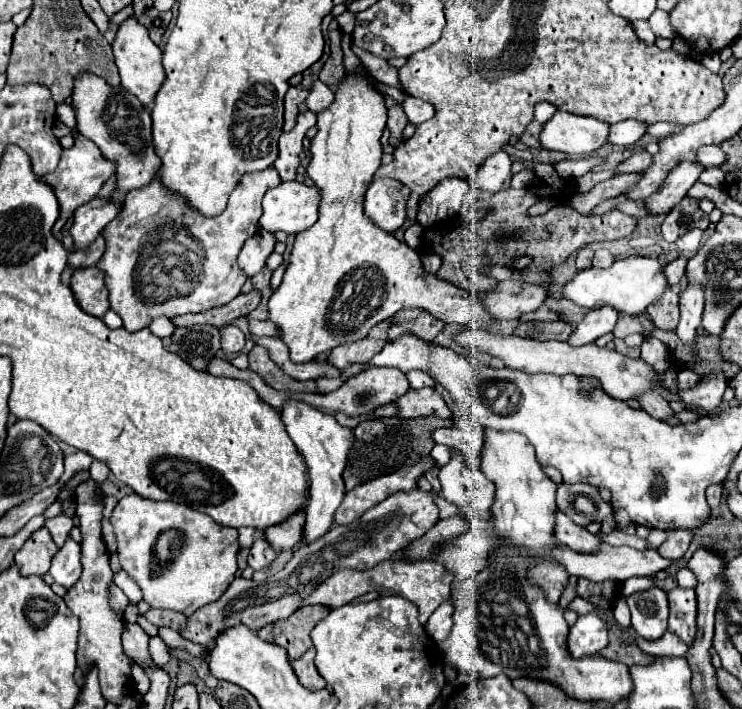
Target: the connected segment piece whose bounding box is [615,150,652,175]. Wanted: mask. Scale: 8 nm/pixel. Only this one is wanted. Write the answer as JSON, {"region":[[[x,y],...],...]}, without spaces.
{"region":[[[646,150],[633,154],[616,167],[615,175],[632,172],[642,172],[652,162],[652,155]]]}

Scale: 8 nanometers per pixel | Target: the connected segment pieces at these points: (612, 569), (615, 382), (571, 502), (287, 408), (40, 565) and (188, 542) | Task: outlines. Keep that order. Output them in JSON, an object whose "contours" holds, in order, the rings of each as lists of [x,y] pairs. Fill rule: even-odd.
{"contours":[[[[602,542],[602,548],[598,548],[598,552],[592,552],[590,556],[582,554],[582,552],[574,552],[566,546],[560,546],[556,544],[554,552],[550,552],[548,560],[558,560],[560,564],[564,564],[566,572],[570,576],[576,576],[576,578],[588,578],[592,582],[602,582],[602,580],[618,580],[618,582],[624,582],[632,576],[652,576],[656,574],[658,570],[666,570],[670,566],[670,560],[662,558],[656,550],[634,550],[630,546],[610,546],[610,544],[604,544]]],[[[476,326],[464,328],[462,332],[452,336],[456,344],[470,352],[486,352],[490,356],[496,356],[504,362],[504,366],[522,370],[526,374],[538,374],[538,372],[552,372],[552,374],[576,374],[576,376],[592,376],[602,382],[602,388],[608,396],[616,400],[630,400],[640,396],[642,392],[650,390],[652,378],[656,378],[656,372],[640,358],[632,360],[622,356],[616,350],[606,350],[598,348],[596,344],[586,344],[580,348],[572,348],[566,342],[550,340],[550,342],[540,342],[540,340],[528,340],[528,338],[518,338],[516,334],[494,334],[488,330],[480,330]]],[[[562,482],[558,486],[556,504],[558,510],[562,510],[570,520],[574,520],[580,526],[602,522],[612,514],[612,506],[600,498],[596,488],[584,482],[578,484]]],[[[286,400],[280,408],[282,422],[286,426],[286,432],[298,452],[304,456],[310,476],[310,500],[306,506],[306,526],[304,526],[304,542],[310,544],[318,538],[322,538],[334,524],[334,510],[340,506],[344,498],[344,480],[342,472],[346,468],[346,456],[354,442],[354,434],[350,428],[344,428],[336,422],[334,416],[328,418],[322,410],[296,400]]],[[[40,528],[34,532],[26,544],[16,552],[16,564],[20,566],[22,576],[44,576],[50,568],[52,556],[58,552],[58,546],[54,544],[50,532],[46,528]]],[[[128,494],[118,500],[116,508],[112,510],[110,522],[118,538],[120,566],[138,582],[144,600],[152,608],[176,610],[184,616],[190,616],[204,604],[218,600],[228,584],[234,580],[234,572],[238,570],[236,552],[240,548],[238,530],[210,520],[208,514],[196,512],[186,504],[170,500],[154,502],[138,494]],[[164,530],[180,530],[182,544],[178,554],[156,574],[152,562],[154,544],[156,536],[160,536]]]]}

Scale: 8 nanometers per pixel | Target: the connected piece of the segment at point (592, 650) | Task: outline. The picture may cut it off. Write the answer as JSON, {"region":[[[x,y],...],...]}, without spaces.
{"region":[[[596,614],[578,616],[576,624],[568,634],[568,650],[574,658],[594,656],[598,650],[608,646],[608,630],[606,624]]]}

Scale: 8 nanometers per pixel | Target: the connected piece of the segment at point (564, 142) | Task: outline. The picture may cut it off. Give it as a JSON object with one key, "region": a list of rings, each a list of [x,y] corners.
{"region":[[[558,110],[542,128],[540,142],[548,150],[564,154],[590,154],[608,142],[608,124],[588,116]]]}

